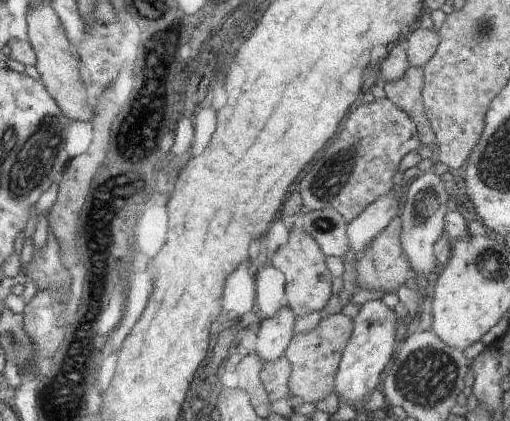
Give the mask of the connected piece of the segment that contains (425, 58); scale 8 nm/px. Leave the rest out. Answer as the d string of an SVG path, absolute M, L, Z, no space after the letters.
M416 25L414 32L410 33L410 37L404 43L409 67L422 68L434 56L439 44L440 35L435 27L423 29Z

